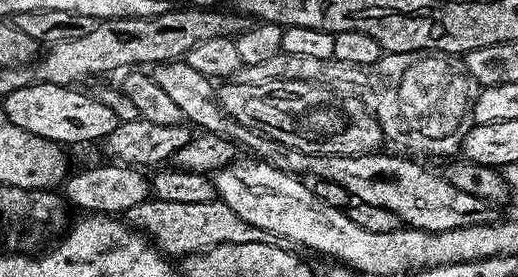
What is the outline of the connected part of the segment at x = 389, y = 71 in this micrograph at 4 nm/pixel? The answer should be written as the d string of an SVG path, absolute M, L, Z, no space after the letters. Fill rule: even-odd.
M436 49L385 53L375 63L366 65L348 65L334 61L332 57L307 59L303 55L280 52L263 63L242 65L236 70L235 80L248 85L310 81L326 87L344 87L373 112L382 134L402 145L405 148L402 150L413 155L426 153L429 157L445 158L460 150L467 131L474 125L473 99L479 92L464 60L451 53L439 53Z

